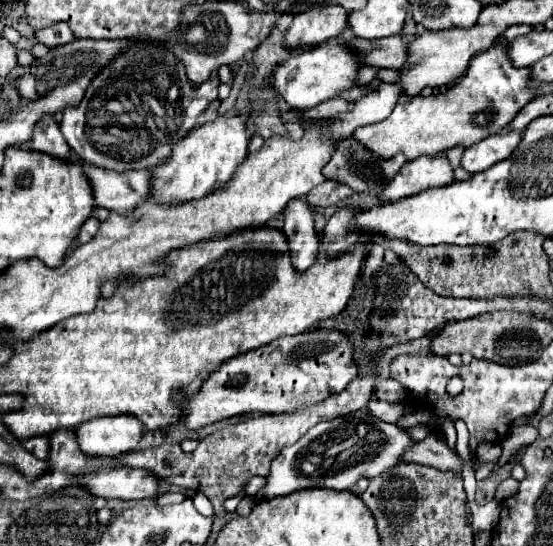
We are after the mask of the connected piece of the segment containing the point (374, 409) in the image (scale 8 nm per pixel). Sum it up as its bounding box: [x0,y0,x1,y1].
[367,400,403,422]

